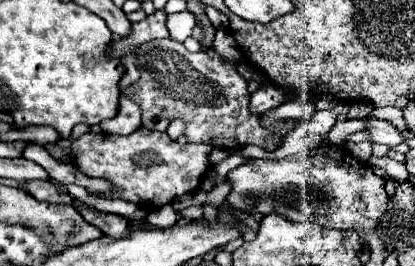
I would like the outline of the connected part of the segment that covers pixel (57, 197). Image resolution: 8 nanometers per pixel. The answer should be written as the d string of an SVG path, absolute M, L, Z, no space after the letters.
M29 180L29 182L23 182L25 184L25 190L35 196L37 200L45 200L45 202L63 202L63 204L73 204L75 208L83 206L83 204L77 204L77 202L71 202L69 196L63 196L59 194L51 182L47 180Z

